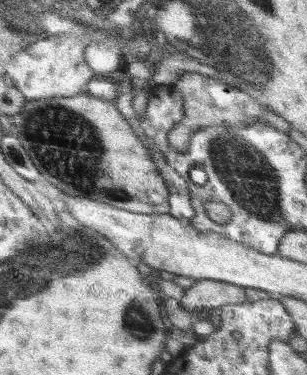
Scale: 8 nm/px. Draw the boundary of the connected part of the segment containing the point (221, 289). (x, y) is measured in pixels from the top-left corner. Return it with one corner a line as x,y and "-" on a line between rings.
199,280
185,290
180,299
183,309
189,313
202,309
223,308
246,302
244,287
214,280

